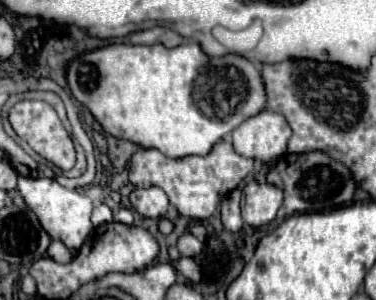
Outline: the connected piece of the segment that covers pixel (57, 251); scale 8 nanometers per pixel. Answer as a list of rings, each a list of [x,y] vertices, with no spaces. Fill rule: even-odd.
[[[53,242],[51,246],[49,246],[49,250],[47,250],[47,254],[49,256],[53,256],[53,260],[55,262],[69,262],[73,256],[71,256],[71,250],[67,250],[61,242]]]

